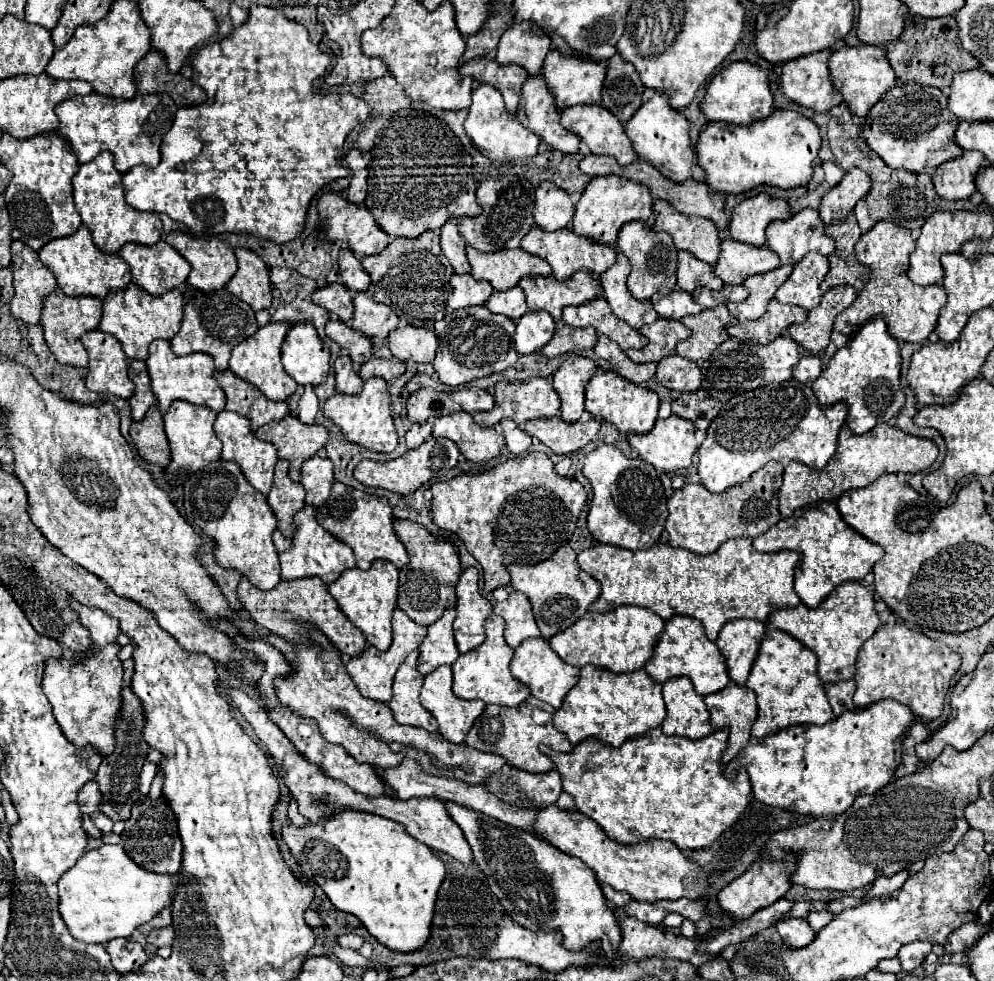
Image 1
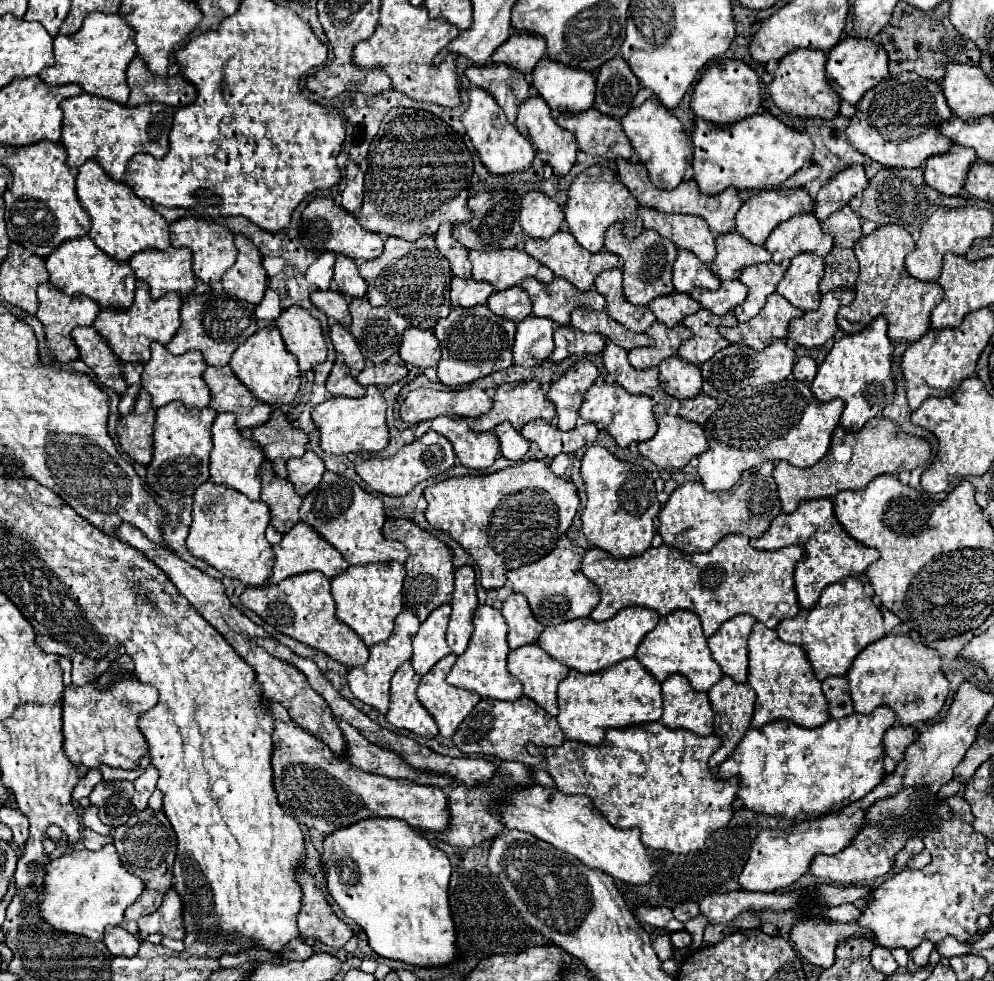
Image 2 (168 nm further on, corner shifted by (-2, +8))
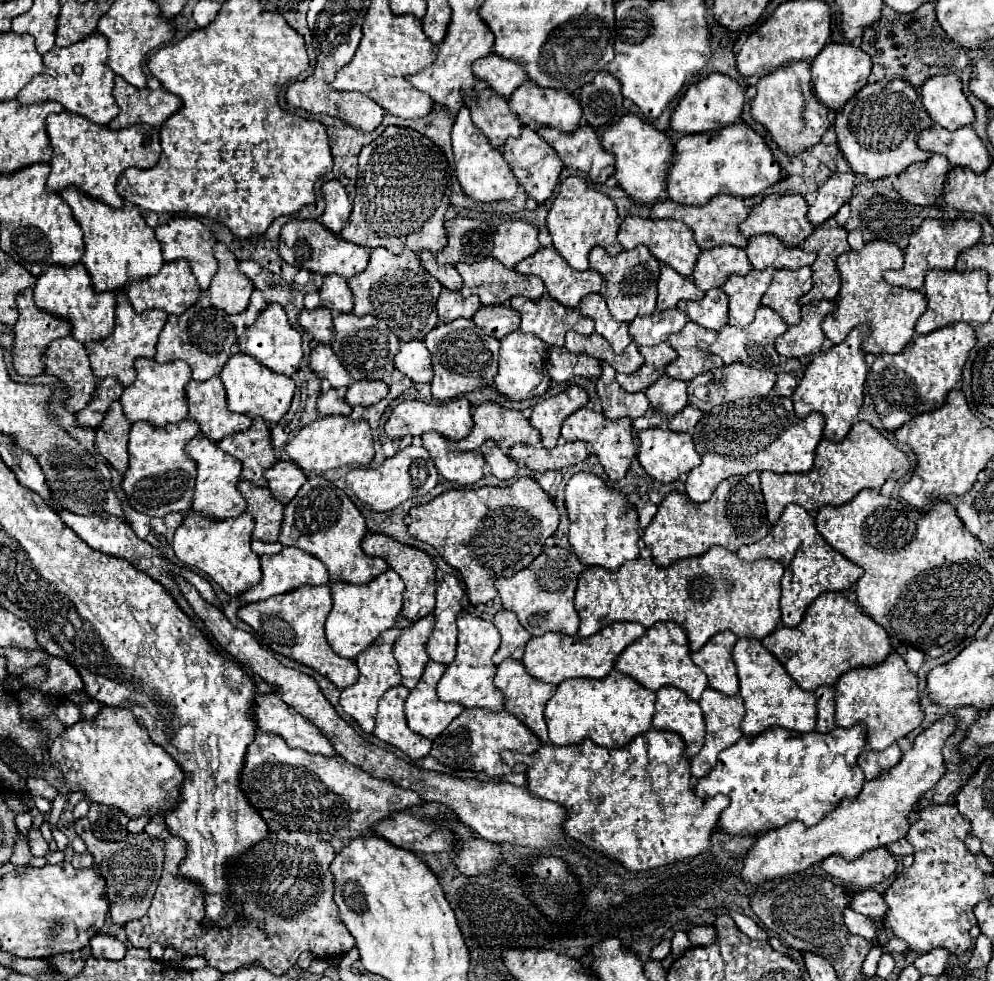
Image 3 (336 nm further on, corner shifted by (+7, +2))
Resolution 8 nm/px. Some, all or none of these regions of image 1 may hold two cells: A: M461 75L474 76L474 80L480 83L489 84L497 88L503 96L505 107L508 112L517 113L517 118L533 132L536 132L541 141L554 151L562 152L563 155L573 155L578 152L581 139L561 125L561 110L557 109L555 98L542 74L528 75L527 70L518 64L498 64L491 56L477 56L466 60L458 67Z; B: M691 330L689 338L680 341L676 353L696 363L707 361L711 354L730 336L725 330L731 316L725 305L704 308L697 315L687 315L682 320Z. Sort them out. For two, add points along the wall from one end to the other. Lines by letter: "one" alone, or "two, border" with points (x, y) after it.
A: two, border (528, 75), (520, 87), (520, 97), (516, 112)
B: one

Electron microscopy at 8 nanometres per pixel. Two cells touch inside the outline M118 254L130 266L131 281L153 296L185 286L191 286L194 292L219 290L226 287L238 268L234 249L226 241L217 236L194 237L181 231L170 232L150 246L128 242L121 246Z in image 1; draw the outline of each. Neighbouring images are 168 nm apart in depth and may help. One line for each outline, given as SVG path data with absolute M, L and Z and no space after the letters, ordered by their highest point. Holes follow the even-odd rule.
M173 231L164 235L165 242L177 251L189 262L191 271L187 277L186 286L191 286L196 291L212 292L226 287L227 281L233 278L238 268L234 249L226 241L218 239L217 236L209 238L194 237L185 232Z
M164 238L150 246L128 242L121 246L118 254L130 266L131 281L146 290L148 294L159 296L173 288L186 286L187 277L191 271L190 264L176 248L167 244Z

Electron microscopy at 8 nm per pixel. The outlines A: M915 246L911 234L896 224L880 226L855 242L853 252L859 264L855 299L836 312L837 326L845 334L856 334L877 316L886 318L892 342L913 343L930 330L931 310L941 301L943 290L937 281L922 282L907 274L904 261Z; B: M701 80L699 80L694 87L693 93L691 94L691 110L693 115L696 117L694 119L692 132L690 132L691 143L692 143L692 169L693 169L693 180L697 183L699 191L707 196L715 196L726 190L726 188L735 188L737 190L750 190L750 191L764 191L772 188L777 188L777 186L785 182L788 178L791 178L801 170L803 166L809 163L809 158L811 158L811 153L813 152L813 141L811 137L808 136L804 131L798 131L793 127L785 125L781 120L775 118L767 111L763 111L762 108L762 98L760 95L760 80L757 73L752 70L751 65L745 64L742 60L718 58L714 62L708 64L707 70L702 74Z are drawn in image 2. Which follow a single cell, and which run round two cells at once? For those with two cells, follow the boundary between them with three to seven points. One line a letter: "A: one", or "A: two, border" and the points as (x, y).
A: one
B: two, border (763, 111), (743, 117), (729, 124), (717, 124), (705, 119), (696, 119)

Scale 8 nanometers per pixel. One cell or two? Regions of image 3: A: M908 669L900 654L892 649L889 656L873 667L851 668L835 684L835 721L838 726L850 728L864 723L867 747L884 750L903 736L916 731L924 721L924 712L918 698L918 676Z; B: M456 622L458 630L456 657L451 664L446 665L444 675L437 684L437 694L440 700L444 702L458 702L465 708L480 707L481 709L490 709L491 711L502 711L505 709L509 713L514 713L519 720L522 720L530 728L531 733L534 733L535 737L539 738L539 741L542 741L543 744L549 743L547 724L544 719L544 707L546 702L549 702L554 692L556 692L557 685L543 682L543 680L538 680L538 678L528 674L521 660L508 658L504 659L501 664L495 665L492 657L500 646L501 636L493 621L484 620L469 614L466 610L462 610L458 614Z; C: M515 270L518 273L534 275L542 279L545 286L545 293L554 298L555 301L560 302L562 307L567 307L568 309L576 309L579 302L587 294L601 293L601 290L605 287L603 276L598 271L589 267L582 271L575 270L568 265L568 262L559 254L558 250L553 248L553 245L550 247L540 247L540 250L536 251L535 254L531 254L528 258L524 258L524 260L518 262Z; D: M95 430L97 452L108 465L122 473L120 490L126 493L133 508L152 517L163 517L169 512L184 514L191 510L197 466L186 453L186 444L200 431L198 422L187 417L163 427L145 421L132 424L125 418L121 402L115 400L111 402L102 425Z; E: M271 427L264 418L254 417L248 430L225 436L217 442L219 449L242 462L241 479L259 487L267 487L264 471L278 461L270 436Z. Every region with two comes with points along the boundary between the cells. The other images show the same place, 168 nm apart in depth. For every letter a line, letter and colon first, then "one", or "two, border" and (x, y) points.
A: one
B: two, border (497, 665), (493, 683), (502, 692), (503, 708)
C: one
D: two, border (132, 424), (126, 442), (128, 464), (123, 475)
E: one

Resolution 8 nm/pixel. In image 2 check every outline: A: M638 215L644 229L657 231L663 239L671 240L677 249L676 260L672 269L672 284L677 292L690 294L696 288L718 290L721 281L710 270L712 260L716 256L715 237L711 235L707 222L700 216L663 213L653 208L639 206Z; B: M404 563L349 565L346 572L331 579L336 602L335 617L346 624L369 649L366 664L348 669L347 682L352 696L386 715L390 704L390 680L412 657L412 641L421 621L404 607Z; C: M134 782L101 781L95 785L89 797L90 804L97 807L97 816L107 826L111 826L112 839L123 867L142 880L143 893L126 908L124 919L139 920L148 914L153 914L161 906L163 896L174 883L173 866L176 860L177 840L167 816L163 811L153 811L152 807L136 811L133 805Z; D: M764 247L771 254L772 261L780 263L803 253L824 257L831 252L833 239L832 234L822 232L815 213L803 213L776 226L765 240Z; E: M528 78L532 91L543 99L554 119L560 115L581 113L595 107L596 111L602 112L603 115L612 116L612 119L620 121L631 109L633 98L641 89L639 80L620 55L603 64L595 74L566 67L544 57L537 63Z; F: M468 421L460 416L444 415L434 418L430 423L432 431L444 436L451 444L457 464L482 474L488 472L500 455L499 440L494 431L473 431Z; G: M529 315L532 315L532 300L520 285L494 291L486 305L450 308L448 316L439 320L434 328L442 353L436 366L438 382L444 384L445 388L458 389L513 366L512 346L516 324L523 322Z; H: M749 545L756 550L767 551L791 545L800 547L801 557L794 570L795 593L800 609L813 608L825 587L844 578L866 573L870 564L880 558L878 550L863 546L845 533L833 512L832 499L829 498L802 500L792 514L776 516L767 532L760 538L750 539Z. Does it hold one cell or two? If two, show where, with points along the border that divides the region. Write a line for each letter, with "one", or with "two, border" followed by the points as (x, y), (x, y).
A: two, border (678, 249), (690, 251), (702, 263), (709, 265)
B: two, border (404, 609), (394, 618), (392, 630), (387, 640), (379, 642), (369, 649)
C: two, border (136, 811), (126, 823), (113, 829)
D: one
E: two, border (595, 74), (595, 90), (594, 106)
F: one
G: two, border (486, 304), (500, 318), (508, 319), (515, 324)
H: one

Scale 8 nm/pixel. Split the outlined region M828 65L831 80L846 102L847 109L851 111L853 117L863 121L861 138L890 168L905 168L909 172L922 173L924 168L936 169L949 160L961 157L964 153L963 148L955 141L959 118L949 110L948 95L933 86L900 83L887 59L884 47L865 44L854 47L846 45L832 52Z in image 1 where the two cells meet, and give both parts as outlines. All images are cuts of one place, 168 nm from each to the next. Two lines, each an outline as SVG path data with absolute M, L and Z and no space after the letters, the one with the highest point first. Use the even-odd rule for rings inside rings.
M865 44L854 47L846 45L832 52L828 65L833 84L841 93L847 109L859 121L865 120L881 96L899 83L884 47Z
M899 82L872 106L862 126L861 138L890 168L922 173L924 168L936 169L964 153L955 141L959 118L949 110L948 95L933 86Z

